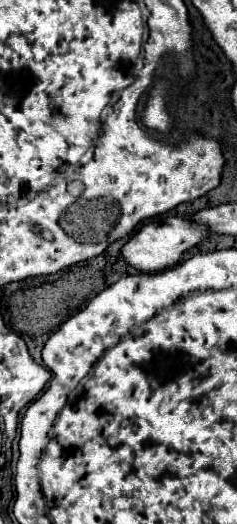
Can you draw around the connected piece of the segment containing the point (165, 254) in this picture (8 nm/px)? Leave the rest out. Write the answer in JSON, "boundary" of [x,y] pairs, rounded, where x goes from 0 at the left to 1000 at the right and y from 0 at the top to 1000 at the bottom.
{"boundary":[[[705,414],[705,422],[688,426],[629,426],[612,433],[595,433],[519,471],[511,471],[511,487],[519,494],[570,510],[595,521],[637,521],[637,517],[679,517],[696,510],[738,506],[764,487],[823,471],[848,456],[865,456],[882,448],[882,437],[857,429],[823,429],[772,414]]]}

